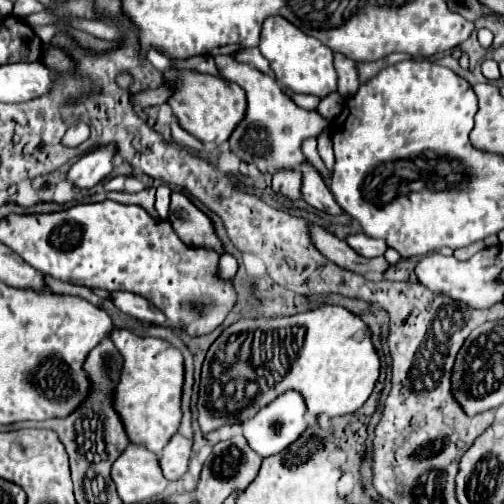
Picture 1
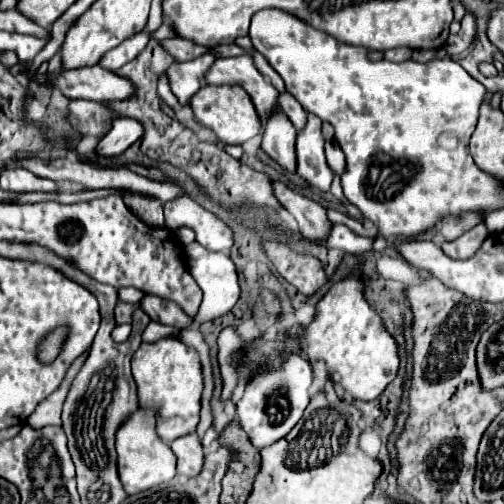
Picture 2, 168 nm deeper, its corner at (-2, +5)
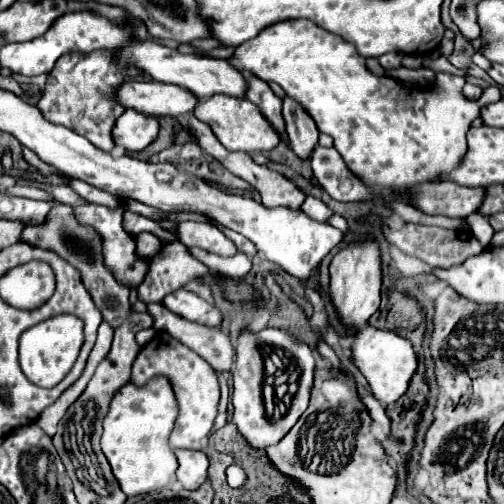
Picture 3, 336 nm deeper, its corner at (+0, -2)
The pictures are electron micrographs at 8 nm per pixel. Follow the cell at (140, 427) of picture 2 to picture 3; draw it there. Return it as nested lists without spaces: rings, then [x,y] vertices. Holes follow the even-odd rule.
[[[164,377],[150,379],[144,387],[136,387],[132,381],[128,381],[128,383],[112,397],[110,407],[108,407],[108,413],[106,413],[104,421],[102,421],[104,431],[102,431],[100,447],[102,447],[102,453],[106,455],[106,459],[108,459],[110,467],[112,467],[114,477],[118,479],[122,491],[124,491],[128,497],[162,489],[162,487],[172,479],[172,475],[176,473],[178,461],[176,461],[174,449],[172,449],[170,443],[168,443],[168,437],[170,437],[172,427],[174,427],[174,423],[176,423],[176,415],[178,415],[176,395],[174,395],[174,391],[172,391],[172,385],[170,385],[168,379],[164,379]]]

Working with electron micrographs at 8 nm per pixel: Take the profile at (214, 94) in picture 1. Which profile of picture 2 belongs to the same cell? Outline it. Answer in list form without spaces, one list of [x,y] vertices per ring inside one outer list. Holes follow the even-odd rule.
[[[206,84],[190,98],[188,104],[194,112],[194,118],[202,126],[210,128],[222,144],[244,144],[246,140],[254,138],[260,132],[260,118],[258,118],[254,104],[244,88]]]

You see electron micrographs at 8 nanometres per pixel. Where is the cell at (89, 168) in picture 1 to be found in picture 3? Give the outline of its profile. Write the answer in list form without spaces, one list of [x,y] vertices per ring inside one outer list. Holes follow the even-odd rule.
[[[126,109],[114,127],[114,141],[124,143],[128,151],[142,151],[148,147],[160,129],[160,119],[136,109]]]

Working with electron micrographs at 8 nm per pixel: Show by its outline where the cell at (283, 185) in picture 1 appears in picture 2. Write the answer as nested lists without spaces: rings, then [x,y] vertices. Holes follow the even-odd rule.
[[[276,112],[266,122],[264,134],[262,134],[262,144],[260,144],[260,148],[290,174],[296,172],[296,150],[294,150],[296,136],[298,136],[298,132],[294,130],[294,126],[286,118],[286,114]]]

